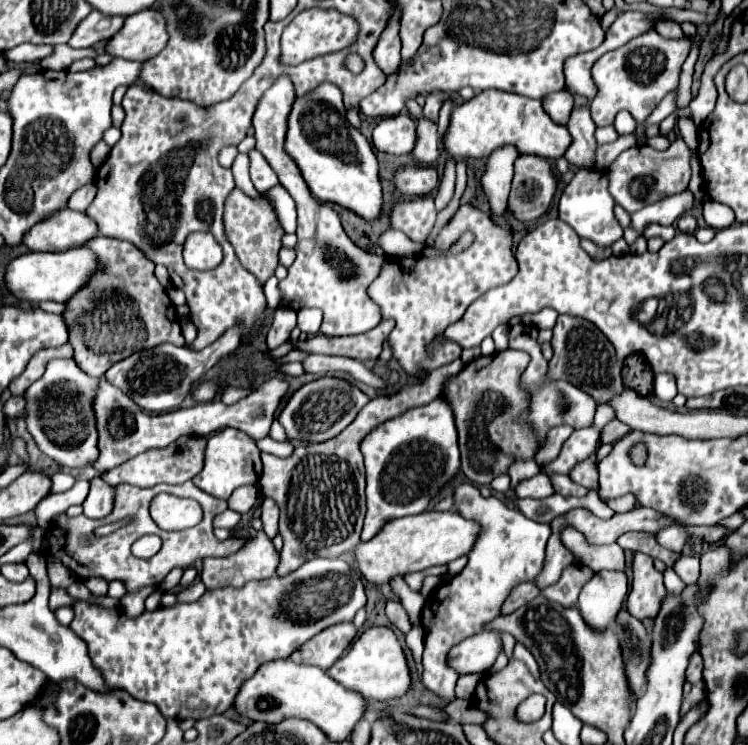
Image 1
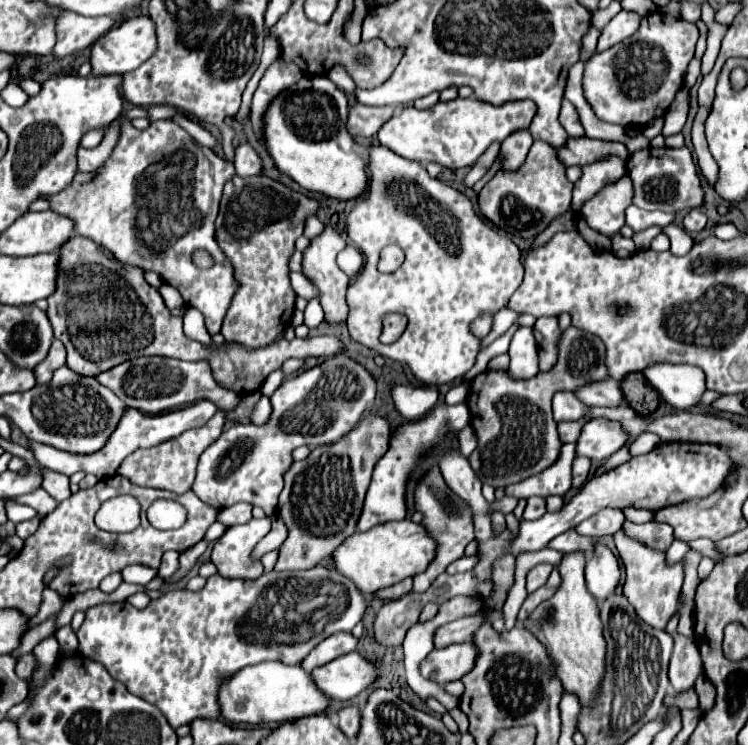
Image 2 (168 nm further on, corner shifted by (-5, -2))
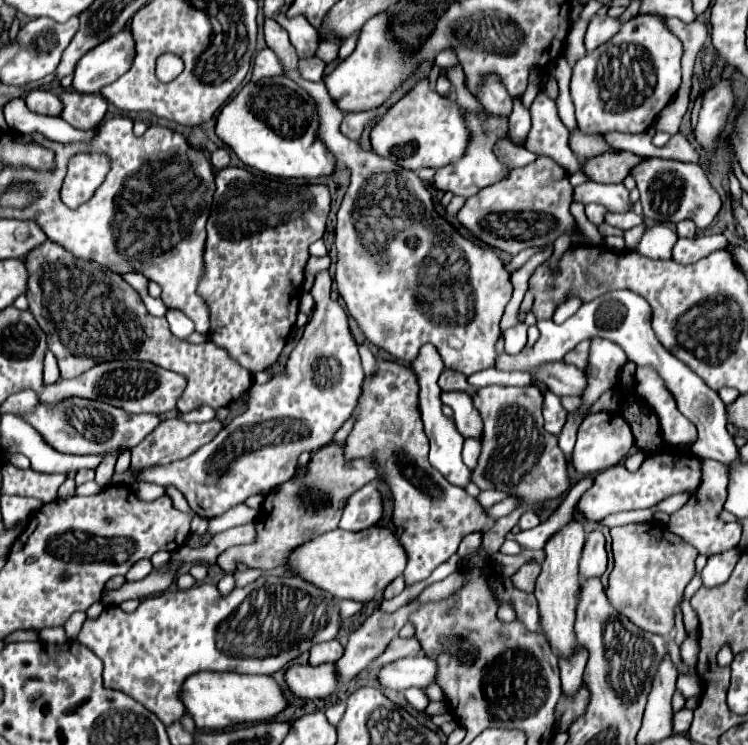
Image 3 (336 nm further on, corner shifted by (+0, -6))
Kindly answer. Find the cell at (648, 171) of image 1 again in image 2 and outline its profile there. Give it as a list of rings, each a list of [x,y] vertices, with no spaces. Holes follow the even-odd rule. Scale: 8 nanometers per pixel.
[[[655,147],[641,149],[629,157],[627,173],[633,179],[633,189],[635,189],[633,203],[641,209],[679,213],[705,205],[705,193],[701,187],[699,171],[687,147],[669,149],[669,155],[667,149],[655,149]]]

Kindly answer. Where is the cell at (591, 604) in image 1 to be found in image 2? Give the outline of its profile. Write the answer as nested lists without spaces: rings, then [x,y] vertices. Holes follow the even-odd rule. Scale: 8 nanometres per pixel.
[[[595,543],[595,549],[585,565],[585,581],[589,593],[597,601],[613,595],[619,583],[619,561],[607,545]]]

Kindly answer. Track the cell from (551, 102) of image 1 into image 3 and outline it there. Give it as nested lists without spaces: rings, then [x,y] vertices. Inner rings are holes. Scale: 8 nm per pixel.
[[[578,127],[576,131],[570,131],[570,147],[580,161],[592,155],[600,155],[604,151],[614,151],[600,135],[584,135]]]

